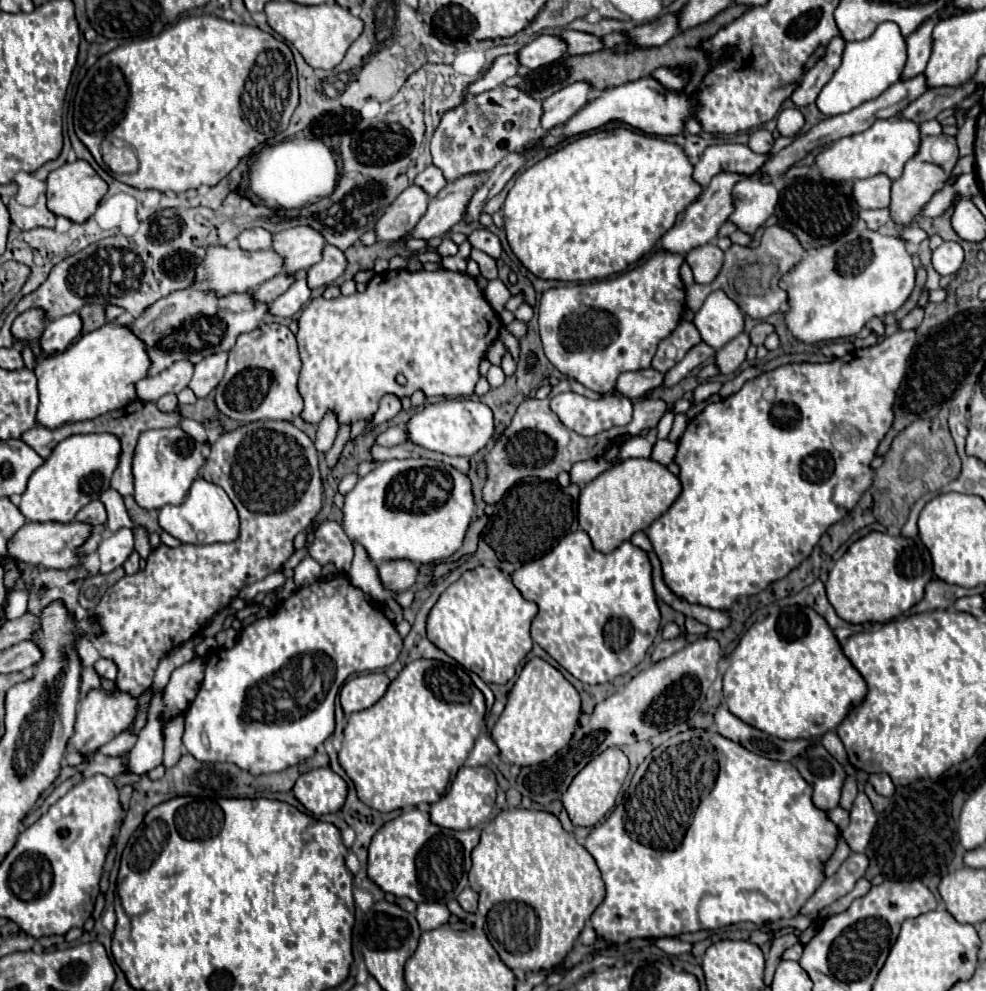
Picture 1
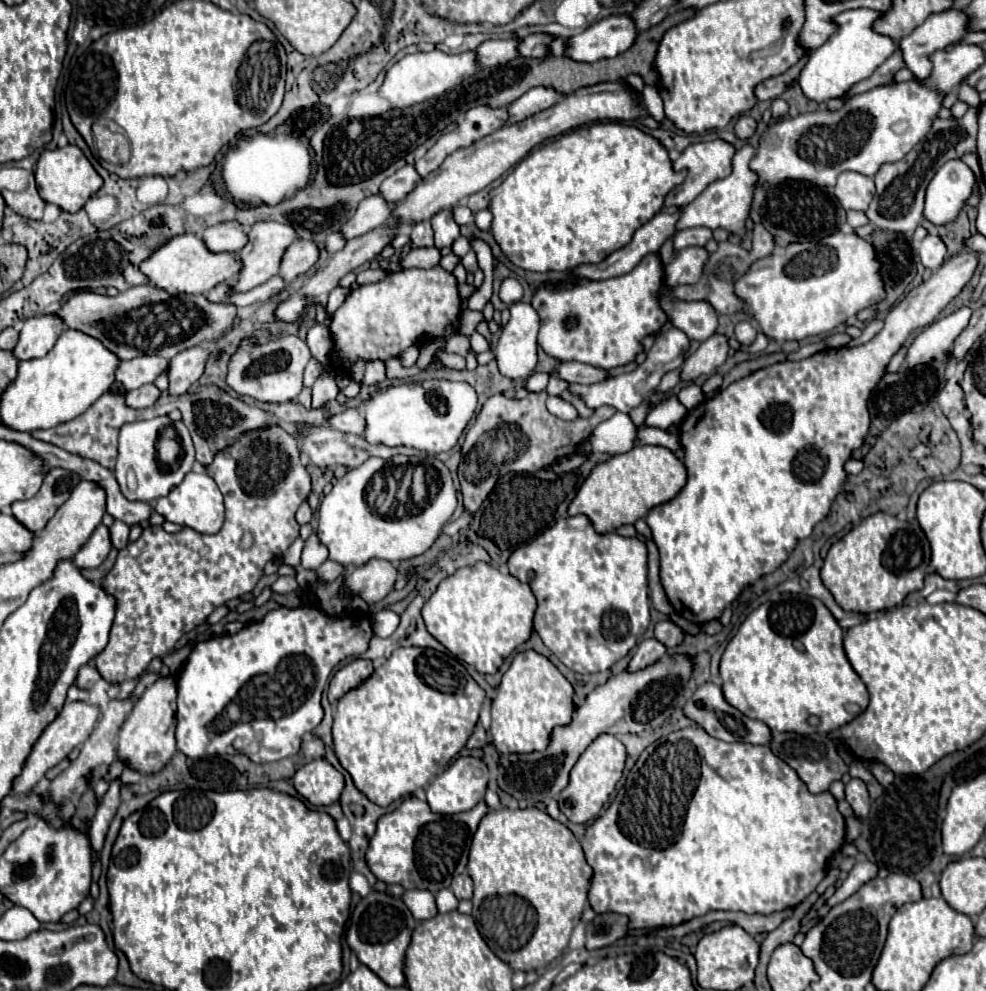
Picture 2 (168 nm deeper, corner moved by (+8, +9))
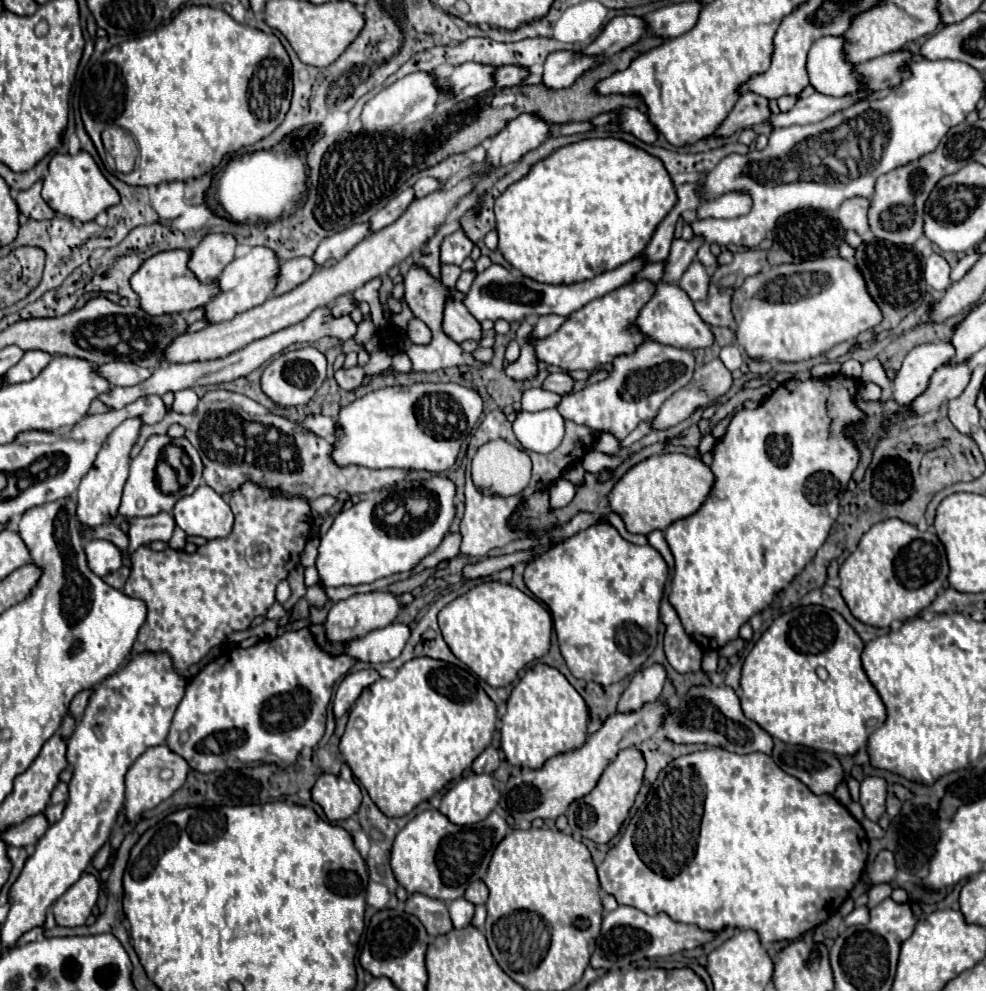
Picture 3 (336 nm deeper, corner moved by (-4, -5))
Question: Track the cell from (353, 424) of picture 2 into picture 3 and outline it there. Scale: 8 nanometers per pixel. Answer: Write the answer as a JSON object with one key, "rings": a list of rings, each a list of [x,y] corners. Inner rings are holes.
{"rings":[[[306,416],[298,424],[324,440],[332,440],[332,428],[336,428],[334,418],[328,418],[328,416]]]}

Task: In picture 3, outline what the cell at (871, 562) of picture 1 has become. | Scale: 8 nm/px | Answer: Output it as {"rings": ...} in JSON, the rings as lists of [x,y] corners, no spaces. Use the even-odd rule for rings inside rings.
{"rings":[[[888,518],[874,524],[840,566],[840,592],[854,618],[888,628],[892,622],[914,618],[922,608],[930,606],[946,576],[946,550],[938,536],[930,530],[920,532],[900,518]]]}

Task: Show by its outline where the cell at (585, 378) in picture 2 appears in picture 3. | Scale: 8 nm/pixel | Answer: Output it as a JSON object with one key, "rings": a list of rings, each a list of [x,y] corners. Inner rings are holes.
{"rings":[[[556,372],[556,374],[550,374],[544,382],[542,382],[542,388],[550,390],[550,392],[556,392],[560,396],[564,396],[566,392],[572,390],[572,384],[574,380],[566,374],[566,372]],[[548,382],[548,384],[546,384]]]}

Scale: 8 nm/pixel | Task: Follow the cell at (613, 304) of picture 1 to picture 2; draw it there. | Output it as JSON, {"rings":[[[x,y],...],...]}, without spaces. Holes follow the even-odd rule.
{"rings":[[[648,254],[632,272],[622,276],[606,280],[568,276],[548,282],[532,298],[532,306],[540,316],[538,344],[558,362],[574,360],[608,370],[624,366],[644,352],[642,340],[666,322],[660,306],[662,288],[664,266],[658,254]]]}

